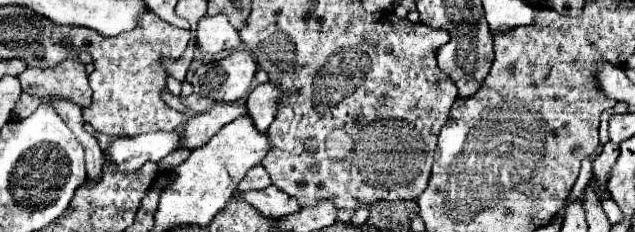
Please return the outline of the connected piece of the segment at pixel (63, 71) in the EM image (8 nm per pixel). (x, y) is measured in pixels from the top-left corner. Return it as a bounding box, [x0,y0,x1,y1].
[19,54,91,108]

